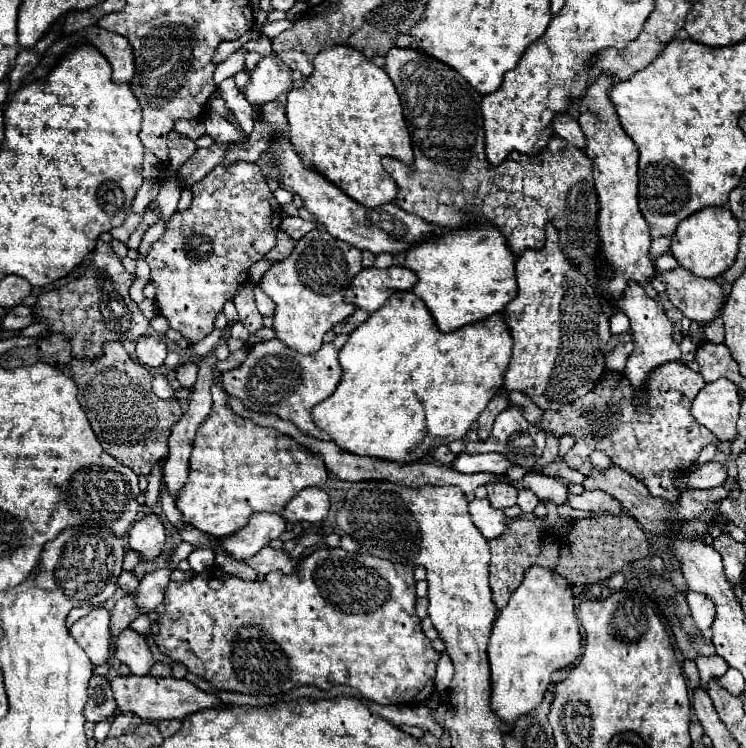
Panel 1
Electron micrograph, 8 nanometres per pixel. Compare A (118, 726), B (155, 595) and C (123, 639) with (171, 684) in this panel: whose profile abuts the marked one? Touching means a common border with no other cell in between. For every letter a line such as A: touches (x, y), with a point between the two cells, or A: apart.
A: touches (127, 711)
B: apart
C: touches (139, 675)

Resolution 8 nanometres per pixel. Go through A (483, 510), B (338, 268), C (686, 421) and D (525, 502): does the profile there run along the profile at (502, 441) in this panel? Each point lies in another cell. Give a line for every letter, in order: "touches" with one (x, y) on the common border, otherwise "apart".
A: apart
B: apart
C: touches (542, 429)
D: apart

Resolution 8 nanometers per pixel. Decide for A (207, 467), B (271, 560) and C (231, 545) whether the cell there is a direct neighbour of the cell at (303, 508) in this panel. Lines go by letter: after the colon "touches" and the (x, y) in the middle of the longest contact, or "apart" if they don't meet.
A: touches (298, 493)
B: apart
C: touches (285, 518)

